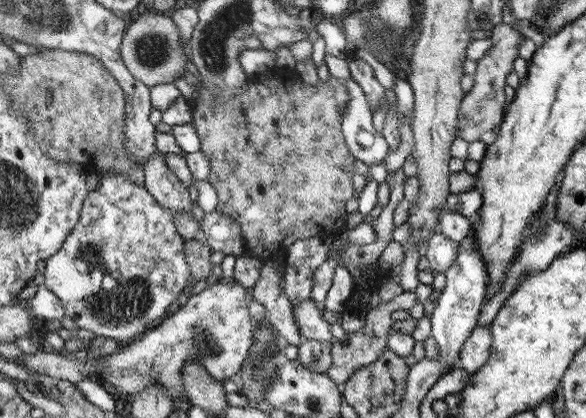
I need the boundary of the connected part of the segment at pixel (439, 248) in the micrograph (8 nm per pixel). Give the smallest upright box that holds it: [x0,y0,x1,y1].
[424,231,459,273]

